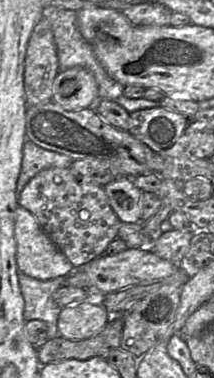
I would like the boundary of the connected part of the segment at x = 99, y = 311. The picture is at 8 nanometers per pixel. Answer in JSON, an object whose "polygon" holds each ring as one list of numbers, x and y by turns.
{"polygon":[[100,297,75,303,61,309,59,335,70,340,83,340,98,334,111,319,100,303]]}

